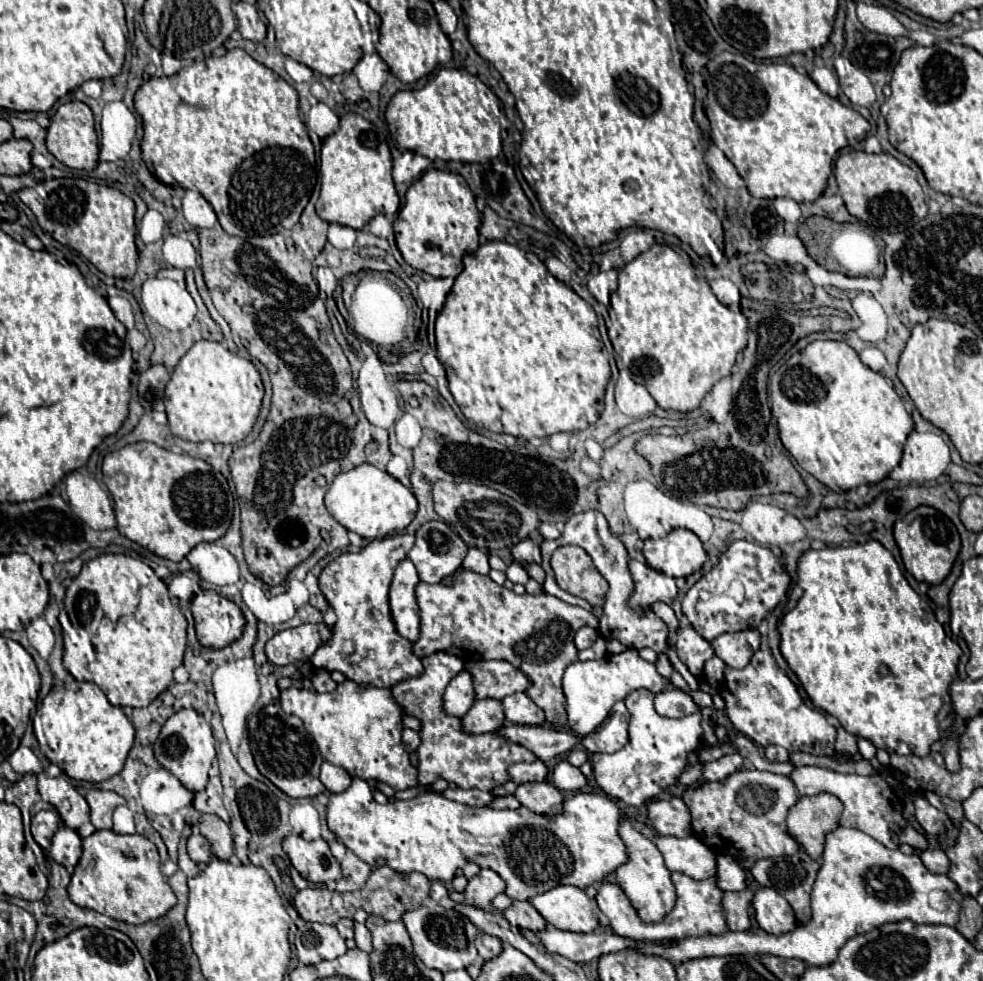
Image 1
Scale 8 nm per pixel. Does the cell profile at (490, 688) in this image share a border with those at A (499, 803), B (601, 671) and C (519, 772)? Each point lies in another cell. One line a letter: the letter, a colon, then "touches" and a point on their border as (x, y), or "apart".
A: apart
B: apart
C: apart

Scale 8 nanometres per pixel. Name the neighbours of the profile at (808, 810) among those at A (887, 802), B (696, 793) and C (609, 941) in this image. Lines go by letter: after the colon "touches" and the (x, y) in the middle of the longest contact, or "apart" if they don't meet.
A: touches (833, 795)
B: touches (786, 825)
C: touches (824, 841)

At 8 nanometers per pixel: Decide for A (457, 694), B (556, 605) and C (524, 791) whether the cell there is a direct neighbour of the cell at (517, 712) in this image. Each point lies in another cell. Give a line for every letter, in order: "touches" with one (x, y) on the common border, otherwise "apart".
A: apart
B: touches (537, 705)
C: apart

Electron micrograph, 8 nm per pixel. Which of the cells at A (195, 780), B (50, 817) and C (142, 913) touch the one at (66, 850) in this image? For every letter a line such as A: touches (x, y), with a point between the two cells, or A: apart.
A: apart
B: touches (52, 837)
C: touches (81, 853)

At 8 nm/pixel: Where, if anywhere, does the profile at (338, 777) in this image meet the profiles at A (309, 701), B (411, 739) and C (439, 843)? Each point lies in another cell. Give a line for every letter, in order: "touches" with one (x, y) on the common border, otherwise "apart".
A: touches (339, 767)
B: apart
C: touches (343, 790)

